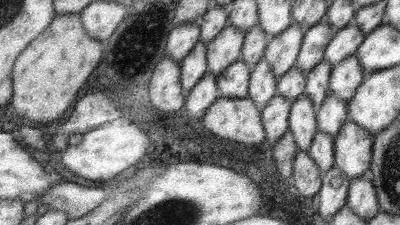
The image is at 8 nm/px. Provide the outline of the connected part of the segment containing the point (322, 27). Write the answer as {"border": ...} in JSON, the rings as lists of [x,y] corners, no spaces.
{"border":[[[320,19],[309,26],[303,33],[299,53],[294,67],[306,74],[311,68],[323,60],[323,52],[328,41],[336,34],[337,28]]]}

